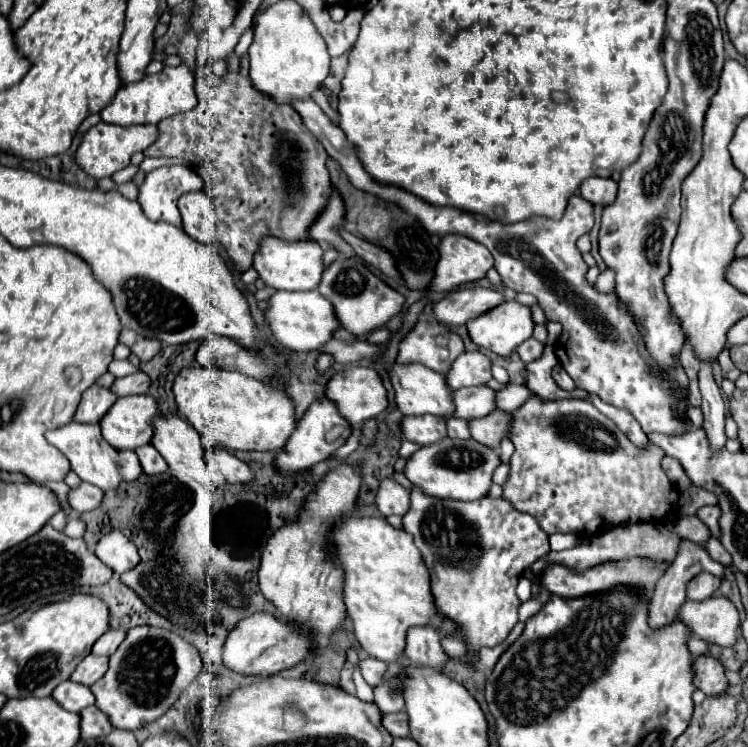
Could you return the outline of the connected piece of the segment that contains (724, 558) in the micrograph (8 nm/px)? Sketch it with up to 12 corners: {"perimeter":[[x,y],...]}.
{"perimeter":[[716,536],[708,538],[706,552],[722,562],[732,564],[730,554],[724,550]]}

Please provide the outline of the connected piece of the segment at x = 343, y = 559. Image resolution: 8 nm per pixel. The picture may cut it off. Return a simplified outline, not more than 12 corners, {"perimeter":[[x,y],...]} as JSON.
{"perimeter":[[384,518],[334,530],[366,654],[396,662],[412,626],[444,637],[412,534]]}

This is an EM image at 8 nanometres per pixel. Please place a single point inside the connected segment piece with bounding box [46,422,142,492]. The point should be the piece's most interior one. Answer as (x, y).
(91, 457)

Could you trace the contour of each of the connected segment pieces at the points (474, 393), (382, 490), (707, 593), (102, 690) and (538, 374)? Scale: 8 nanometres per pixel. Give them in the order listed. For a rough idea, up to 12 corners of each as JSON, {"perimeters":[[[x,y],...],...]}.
{"perimeters":[[[490,386],[454,392],[458,418],[482,418],[496,410]],[[384,478],[376,506],[384,516],[410,510],[410,490]],[[698,574],[688,584],[688,600],[710,598],[720,578]],[[134,626],[92,684],[114,728],[160,718],[202,672],[178,634]],[[552,346],[526,364],[526,386],[532,394],[552,400],[578,396],[584,390],[564,392],[550,372],[558,364]]]}

